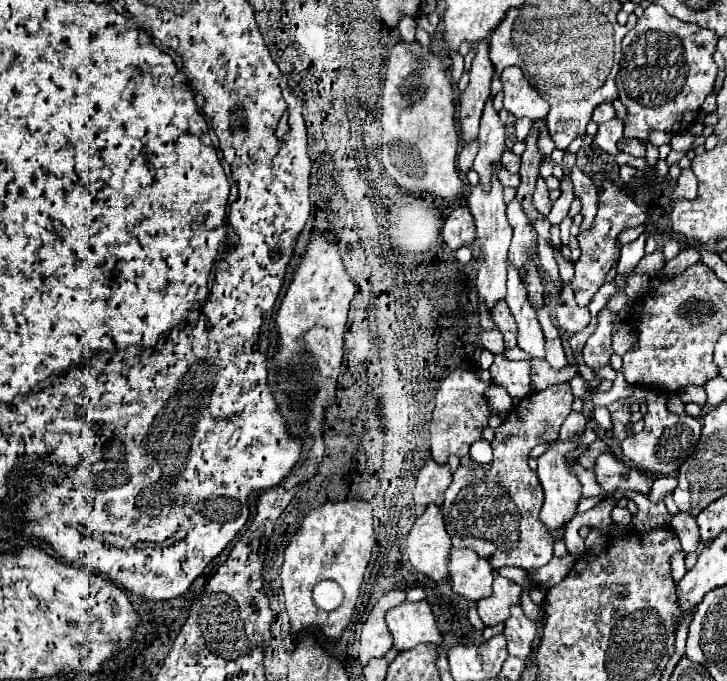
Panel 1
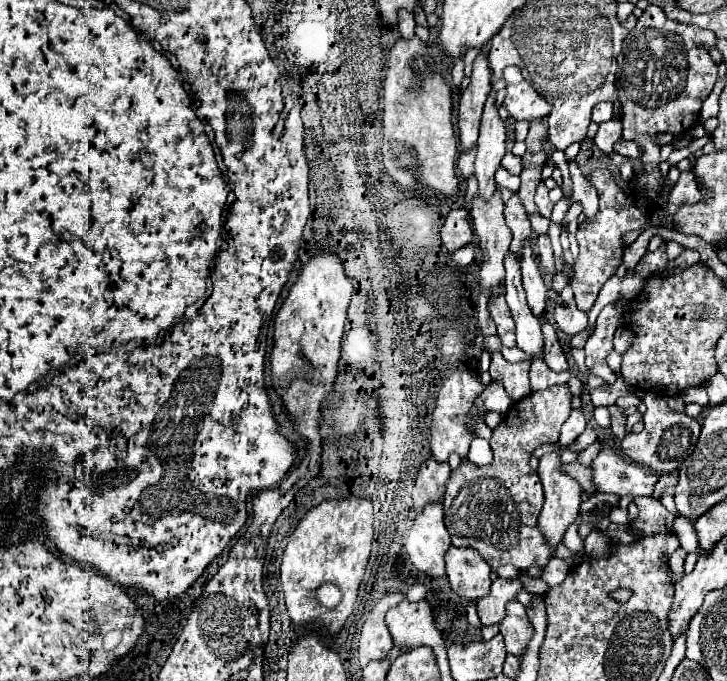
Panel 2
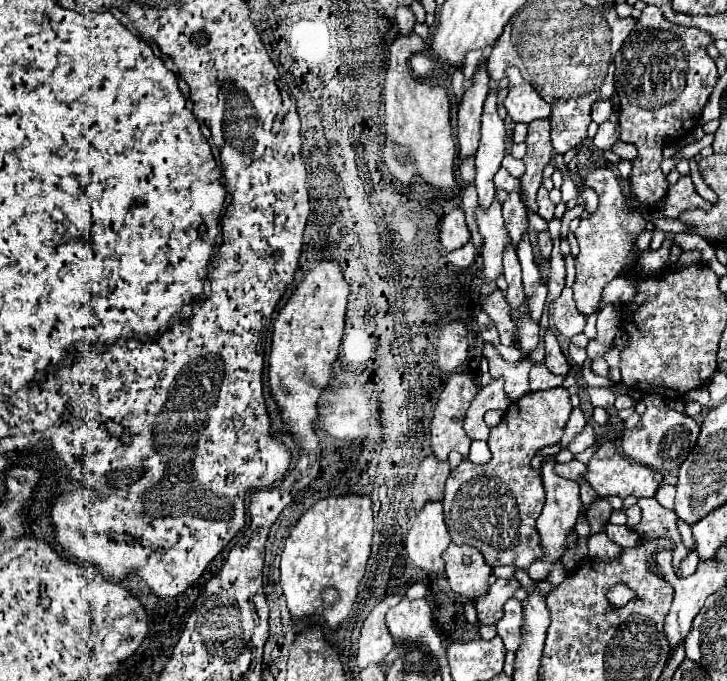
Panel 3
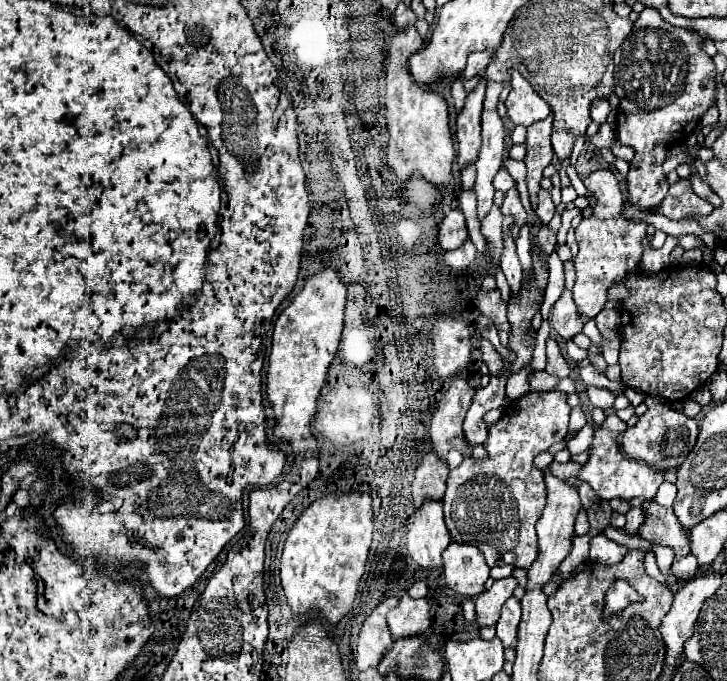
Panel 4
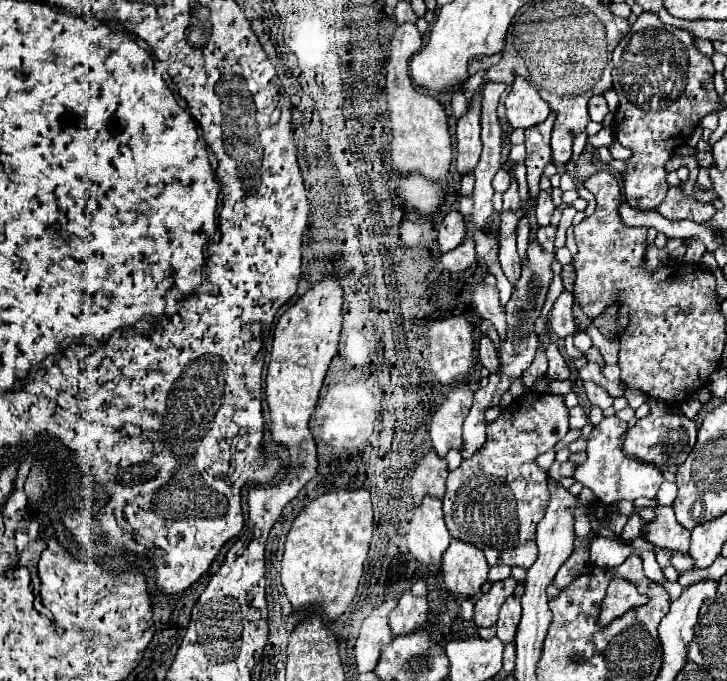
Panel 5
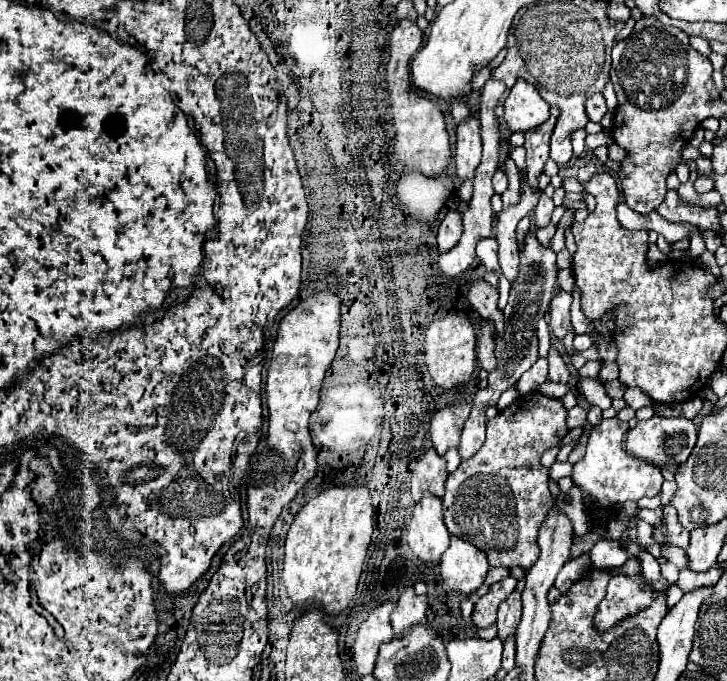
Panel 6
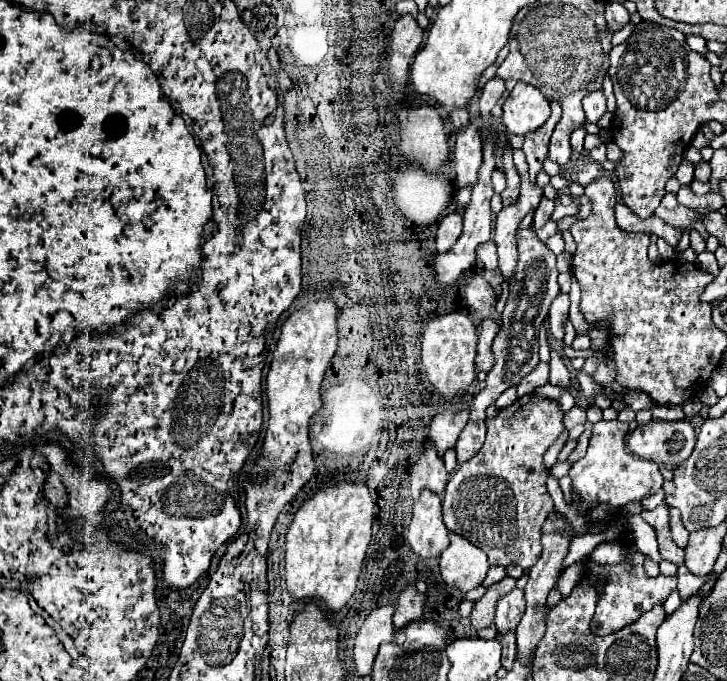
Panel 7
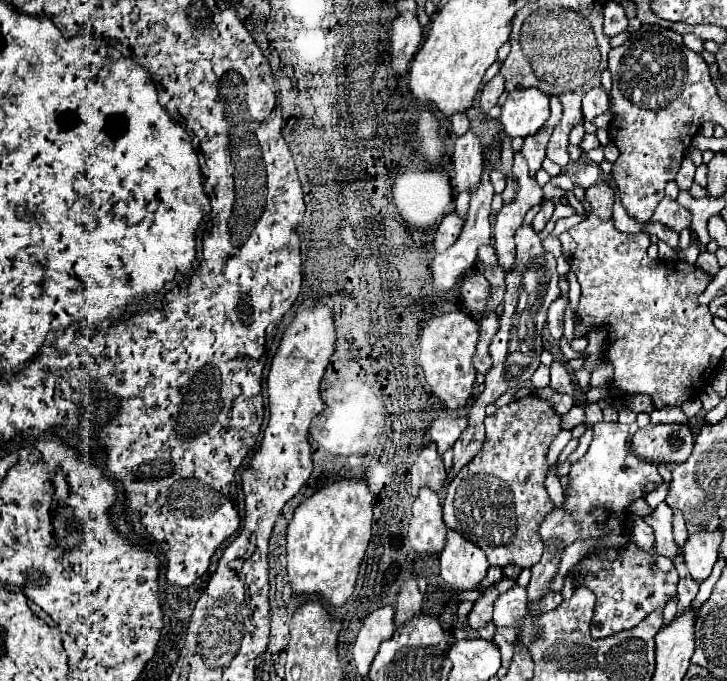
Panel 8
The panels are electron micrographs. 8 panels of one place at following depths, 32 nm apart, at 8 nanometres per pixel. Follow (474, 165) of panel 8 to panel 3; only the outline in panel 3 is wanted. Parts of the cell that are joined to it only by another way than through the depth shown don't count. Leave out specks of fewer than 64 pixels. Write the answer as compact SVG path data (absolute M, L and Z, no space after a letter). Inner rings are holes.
M480 68L474 74L474 86L466 90L464 100L458 108L458 158L470 158L478 150L480 142L480 116L482 104L488 94L488 74L486 68Z

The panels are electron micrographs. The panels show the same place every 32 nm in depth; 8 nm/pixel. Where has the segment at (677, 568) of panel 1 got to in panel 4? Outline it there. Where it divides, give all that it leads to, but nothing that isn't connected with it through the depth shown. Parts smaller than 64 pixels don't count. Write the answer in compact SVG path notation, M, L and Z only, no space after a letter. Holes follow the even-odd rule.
M650 500L644 502L642 510L646 512L644 524L640 526L640 536L644 540L676 550L678 558L690 554L688 534L682 528L682 524L676 520L672 508L662 508L654 500Z

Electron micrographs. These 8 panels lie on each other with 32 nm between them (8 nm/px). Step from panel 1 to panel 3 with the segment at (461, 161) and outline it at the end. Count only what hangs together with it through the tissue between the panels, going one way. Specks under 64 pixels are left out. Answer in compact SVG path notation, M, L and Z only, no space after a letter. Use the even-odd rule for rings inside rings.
M466 158L460 162L460 178L464 182L464 186L470 186L474 182L476 170L474 170L474 158Z

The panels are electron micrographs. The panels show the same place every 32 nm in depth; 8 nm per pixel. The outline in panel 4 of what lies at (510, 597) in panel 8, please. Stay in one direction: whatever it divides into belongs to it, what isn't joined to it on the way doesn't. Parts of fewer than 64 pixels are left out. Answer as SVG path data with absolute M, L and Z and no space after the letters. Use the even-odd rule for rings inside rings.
M512 596L502 606L502 614L500 614L500 620L496 624L496 628L498 628L496 636L502 640L502 644L506 648L516 648L518 624L520 624L520 600Z

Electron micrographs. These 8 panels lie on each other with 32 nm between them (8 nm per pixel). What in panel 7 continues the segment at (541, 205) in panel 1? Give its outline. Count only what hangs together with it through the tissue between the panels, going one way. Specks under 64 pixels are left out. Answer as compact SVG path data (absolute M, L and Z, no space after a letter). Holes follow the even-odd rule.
M542 198L540 206L536 208L536 214L534 214L534 230L540 230L552 216L552 210L554 210L554 200L548 200L548 198Z

